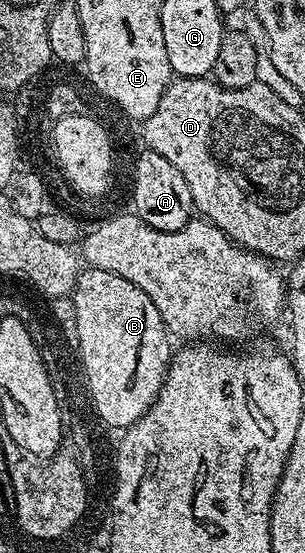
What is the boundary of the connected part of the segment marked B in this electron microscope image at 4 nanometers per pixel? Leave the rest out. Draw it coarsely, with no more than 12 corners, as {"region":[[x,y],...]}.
{"region":[[86,268],[74,328],[99,410],[132,425],[172,338],[132,280]]}

